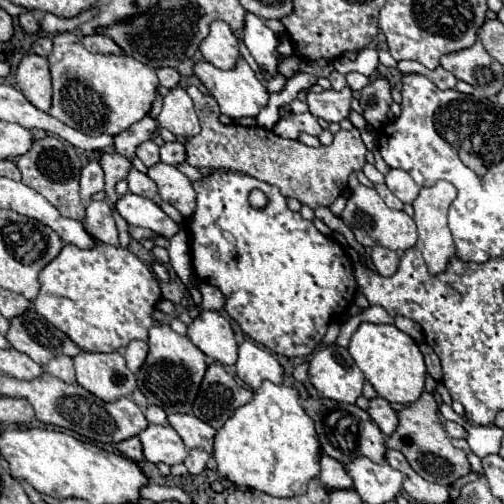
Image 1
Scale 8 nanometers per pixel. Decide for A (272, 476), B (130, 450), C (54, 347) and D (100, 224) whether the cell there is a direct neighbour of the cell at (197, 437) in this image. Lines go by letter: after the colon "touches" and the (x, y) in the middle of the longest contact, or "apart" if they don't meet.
A: touches (212, 441)
B: apart
C: apart
D: apart

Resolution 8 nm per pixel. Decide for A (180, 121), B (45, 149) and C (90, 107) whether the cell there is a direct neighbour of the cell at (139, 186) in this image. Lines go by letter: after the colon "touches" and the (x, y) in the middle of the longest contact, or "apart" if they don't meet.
A: apart
B: apart
C: apart

